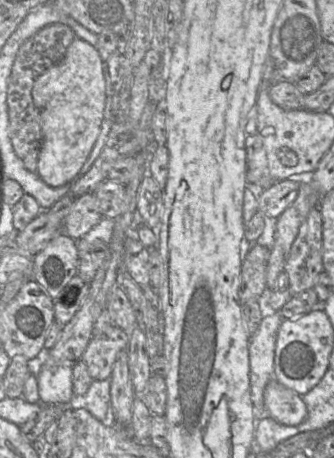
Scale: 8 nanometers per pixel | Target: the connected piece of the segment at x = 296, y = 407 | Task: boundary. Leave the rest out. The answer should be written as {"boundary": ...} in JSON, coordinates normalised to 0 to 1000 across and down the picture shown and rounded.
{"boundary":[[[820,825],[796,841],[787,867],[796,904],[847,928],[889,930],[919,910],[907,867]]]}

